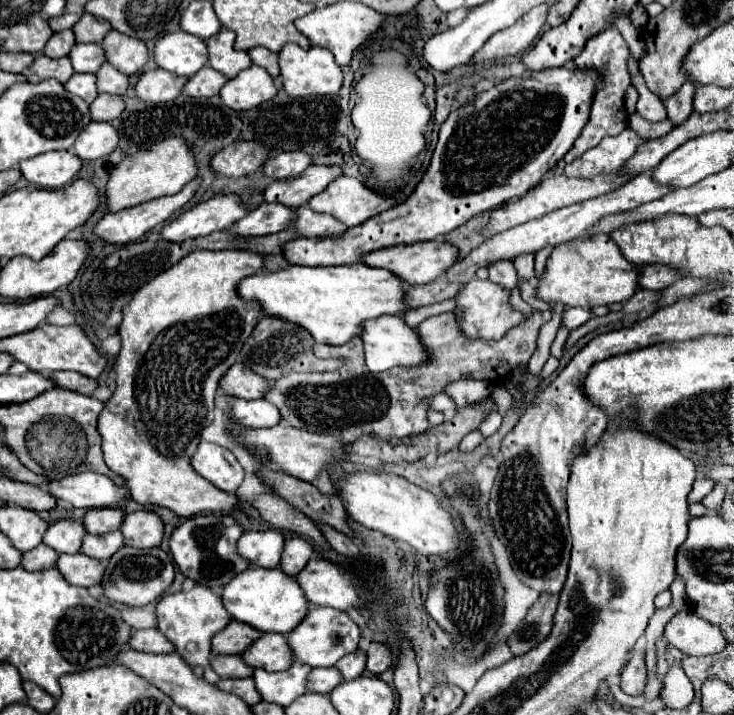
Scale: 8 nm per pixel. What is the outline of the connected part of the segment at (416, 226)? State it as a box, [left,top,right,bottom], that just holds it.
[285,67,597,265]

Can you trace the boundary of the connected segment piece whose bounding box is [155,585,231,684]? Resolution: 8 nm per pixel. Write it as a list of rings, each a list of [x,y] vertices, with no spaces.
[[[195,585],[191,591],[179,591],[173,595],[165,595],[157,603],[157,629],[173,643],[175,651],[187,661],[187,665],[195,667],[201,665],[204,668],[204,678],[211,684],[219,682],[220,677],[211,669],[211,637],[221,631],[229,623],[229,613],[225,611],[221,597],[215,595],[211,589]]]

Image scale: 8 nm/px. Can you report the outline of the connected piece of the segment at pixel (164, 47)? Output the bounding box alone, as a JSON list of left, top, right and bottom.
[153,29,207,77]

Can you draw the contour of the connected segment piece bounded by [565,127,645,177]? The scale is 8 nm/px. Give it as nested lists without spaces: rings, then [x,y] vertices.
[[[623,129],[615,137],[605,137],[597,147],[583,153],[573,163],[565,165],[567,177],[593,177],[601,171],[619,171],[645,139],[633,129]]]

